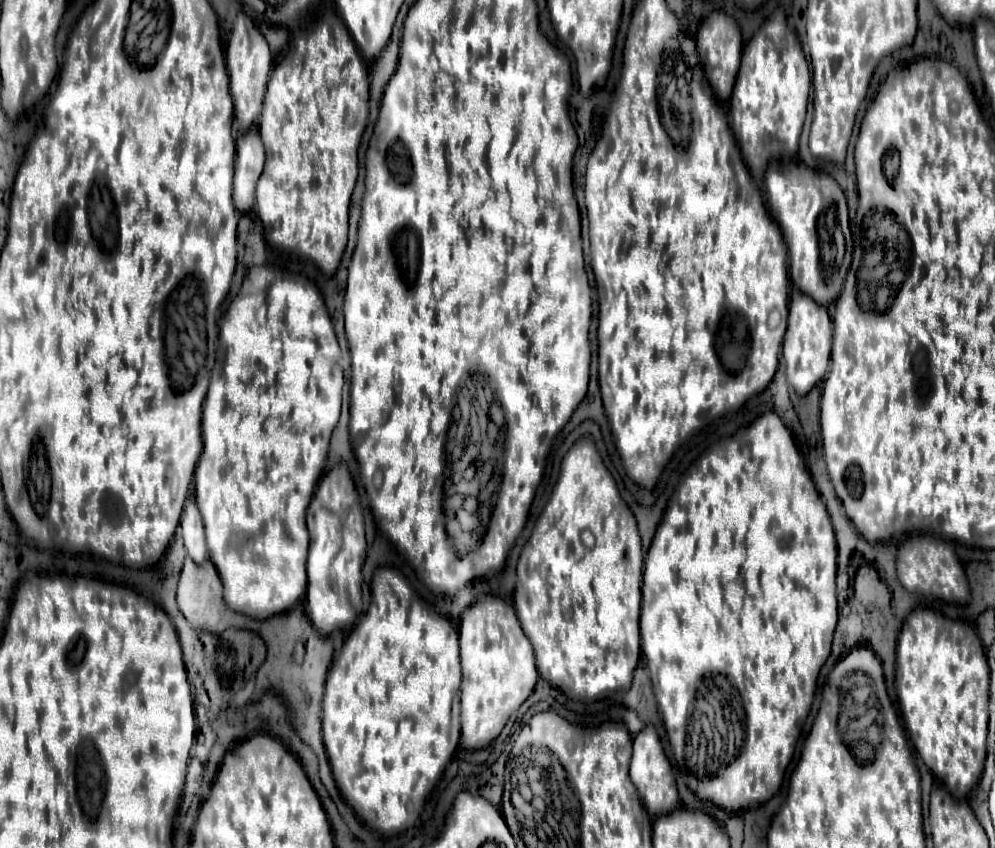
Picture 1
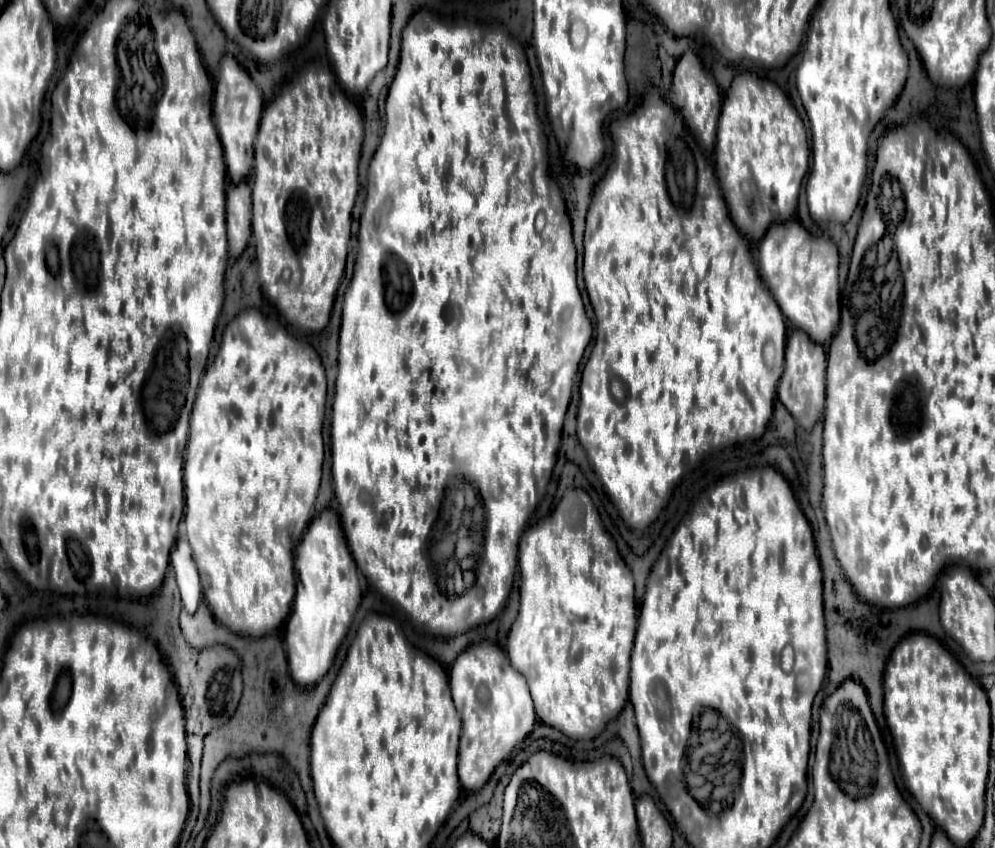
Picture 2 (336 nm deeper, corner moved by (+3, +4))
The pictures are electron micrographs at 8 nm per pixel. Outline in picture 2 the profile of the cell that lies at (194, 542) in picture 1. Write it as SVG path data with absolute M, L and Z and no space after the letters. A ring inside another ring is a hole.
M179 536L175 548L171 550L171 566L177 576L177 586L181 594L181 604L187 614L195 614L203 594L201 594L201 582L199 572L191 554L191 546L185 538Z

